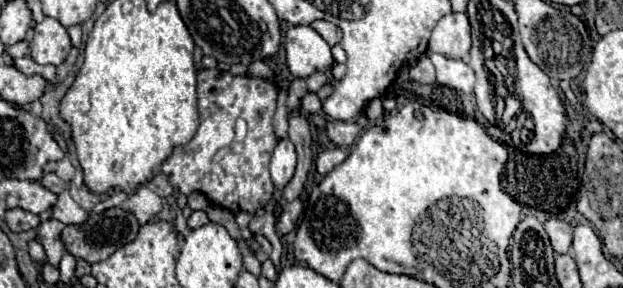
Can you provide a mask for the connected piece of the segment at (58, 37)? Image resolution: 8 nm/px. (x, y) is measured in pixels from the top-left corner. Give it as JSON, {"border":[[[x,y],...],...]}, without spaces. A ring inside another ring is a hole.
{"border":[[[44,18],[44,22],[38,22],[34,28],[34,38],[30,42],[30,56],[38,64],[52,64],[58,66],[68,56],[72,44],[68,38],[66,28],[54,20]]]}

